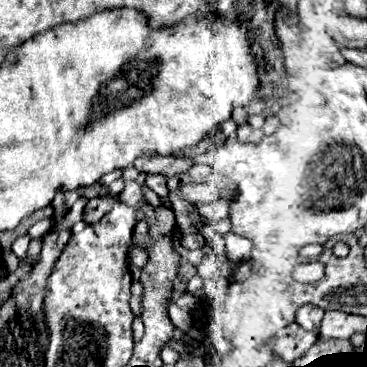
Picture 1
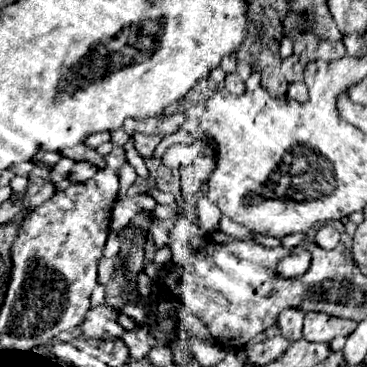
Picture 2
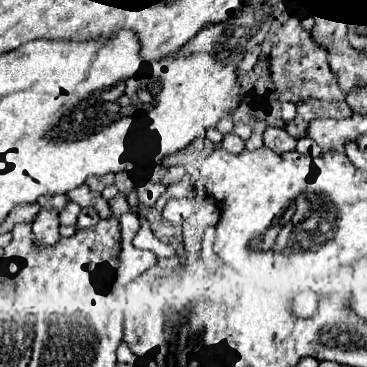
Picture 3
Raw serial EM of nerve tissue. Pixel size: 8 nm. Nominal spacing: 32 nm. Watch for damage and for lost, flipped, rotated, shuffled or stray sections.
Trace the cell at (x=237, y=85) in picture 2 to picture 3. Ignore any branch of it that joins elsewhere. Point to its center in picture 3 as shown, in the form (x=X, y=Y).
(x=232, y=142)

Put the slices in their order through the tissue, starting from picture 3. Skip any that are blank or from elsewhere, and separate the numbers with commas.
3, 2, 1

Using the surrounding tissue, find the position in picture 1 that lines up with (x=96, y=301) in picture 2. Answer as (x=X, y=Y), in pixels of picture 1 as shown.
(x=138, y=337)

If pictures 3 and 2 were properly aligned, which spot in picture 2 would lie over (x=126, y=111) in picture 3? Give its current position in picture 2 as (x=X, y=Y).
(x=128, y=59)

